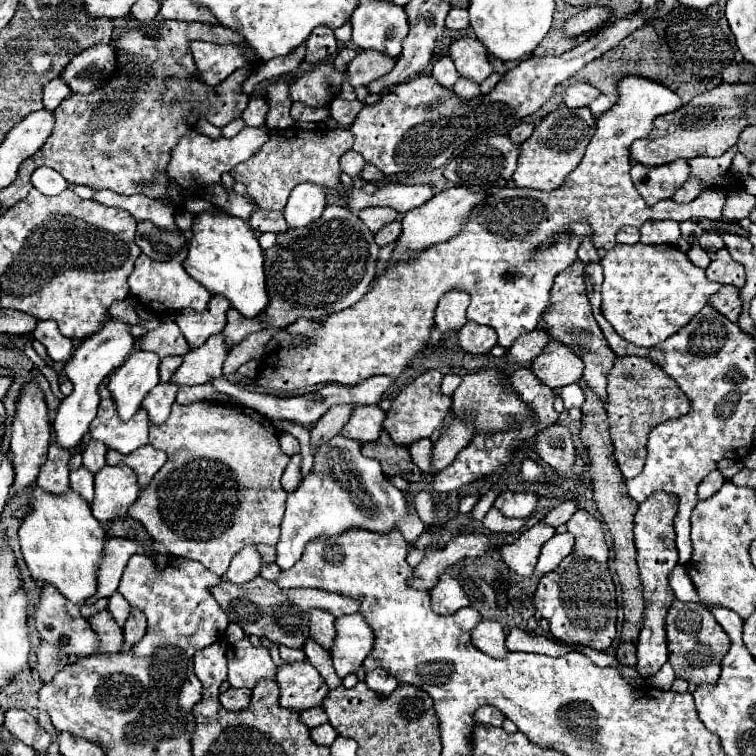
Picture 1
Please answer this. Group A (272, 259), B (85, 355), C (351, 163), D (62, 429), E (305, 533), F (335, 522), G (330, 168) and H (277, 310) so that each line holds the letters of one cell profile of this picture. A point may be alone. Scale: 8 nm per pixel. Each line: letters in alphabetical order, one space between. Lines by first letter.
A H
B D
C
E F
G

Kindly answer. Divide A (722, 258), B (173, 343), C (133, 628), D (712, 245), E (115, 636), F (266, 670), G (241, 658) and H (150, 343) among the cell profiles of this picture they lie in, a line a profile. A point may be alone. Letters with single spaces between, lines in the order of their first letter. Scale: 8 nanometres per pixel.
A
B H
C
D
E
F G

